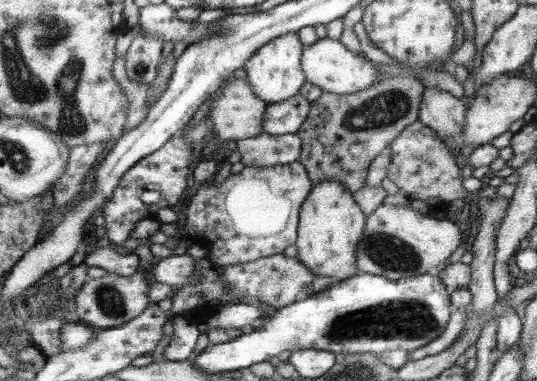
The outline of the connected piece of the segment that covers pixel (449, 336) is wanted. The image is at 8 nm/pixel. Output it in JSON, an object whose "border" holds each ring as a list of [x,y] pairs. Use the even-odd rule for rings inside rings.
{"border":[[[453,307],[450,315],[450,320],[448,321],[448,326],[446,330],[438,337],[436,340],[416,349],[415,351],[408,353],[408,361],[416,361],[423,359],[424,357],[430,357],[446,351],[462,333],[462,329],[466,329],[466,323],[468,323],[468,318],[466,318],[467,309],[456,309]]]}

